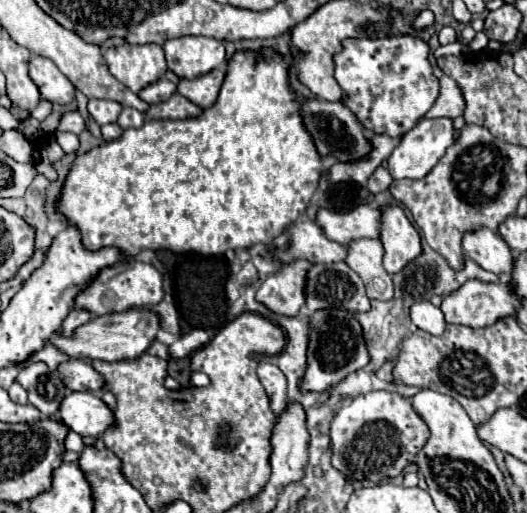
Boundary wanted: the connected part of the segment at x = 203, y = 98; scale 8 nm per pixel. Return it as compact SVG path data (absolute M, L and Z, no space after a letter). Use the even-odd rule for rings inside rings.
M213 69L207 75L201 75L197 79L181 79L177 85L177 91L187 97L189 101L193 101L195 105L199 105L201 109L207 109L209 105L213 105L217 101L219 89L223 83L223 71L221 69Z

